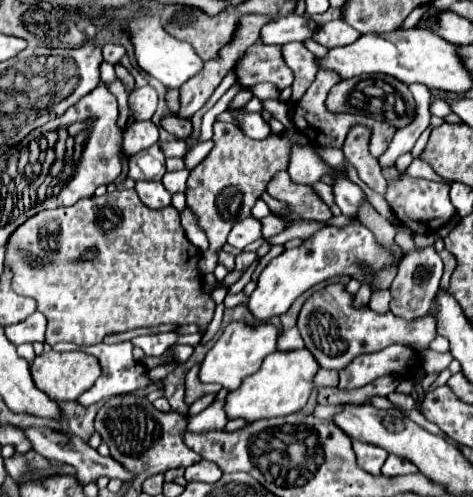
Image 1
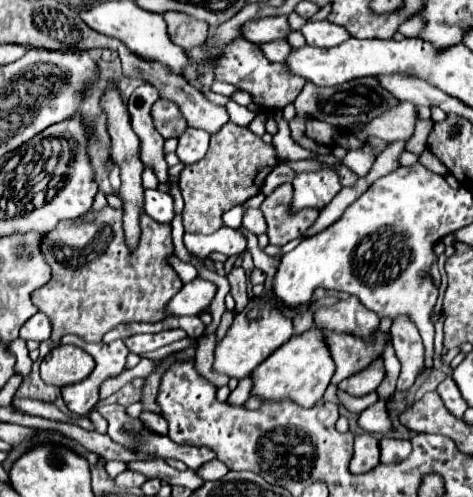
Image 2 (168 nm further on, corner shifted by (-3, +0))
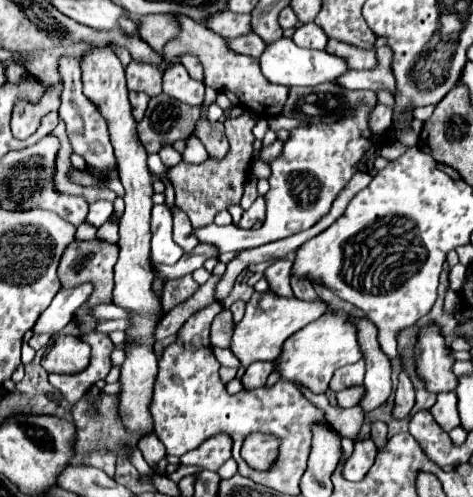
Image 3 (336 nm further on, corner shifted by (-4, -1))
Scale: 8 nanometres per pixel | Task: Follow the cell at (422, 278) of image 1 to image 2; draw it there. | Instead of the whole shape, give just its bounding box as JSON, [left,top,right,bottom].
[391,316,423,390]

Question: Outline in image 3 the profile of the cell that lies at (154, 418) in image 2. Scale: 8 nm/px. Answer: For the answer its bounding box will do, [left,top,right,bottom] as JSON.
[138,433,166,475]

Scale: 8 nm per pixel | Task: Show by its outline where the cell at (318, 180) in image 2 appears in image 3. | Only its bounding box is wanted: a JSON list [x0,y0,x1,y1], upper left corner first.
[192,103,388,253]

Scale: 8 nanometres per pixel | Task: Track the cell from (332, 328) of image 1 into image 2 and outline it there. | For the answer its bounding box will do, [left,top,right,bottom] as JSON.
[321,328,391,384]

